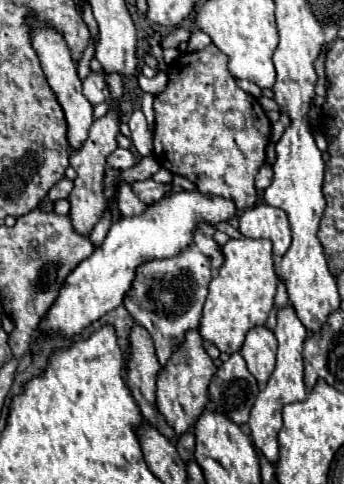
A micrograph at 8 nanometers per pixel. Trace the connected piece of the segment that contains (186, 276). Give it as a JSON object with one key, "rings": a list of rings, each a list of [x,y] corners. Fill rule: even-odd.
{"rings":[[[197,224],[197,228],[193,230],[191,244],[185,250],[181,250],[177,256],[141,262],[135,270],[131,288],[123,298],[123,306],[131,314],[133,324],[143,326],[149,332],[161,366],[165,366],[173,356],[173,352],[183,344],[185,334],[189,330],[197,330],[201,324],[203,304],[209,294],[207,286],[223,266],[223,250],[213,240],[213,236],[215,236],[215,226]]]}

